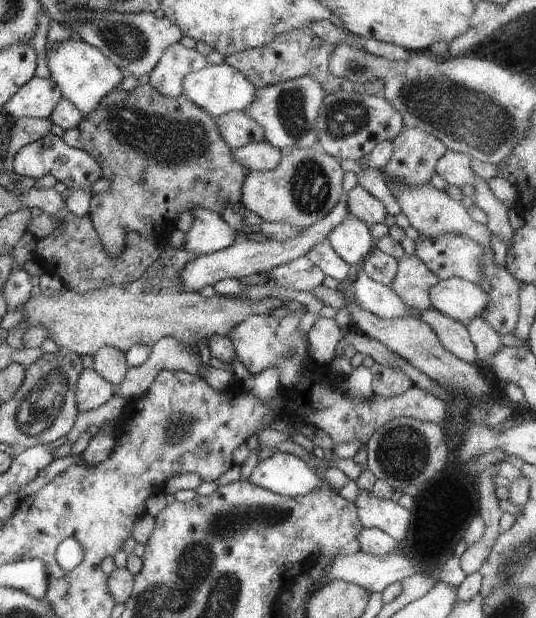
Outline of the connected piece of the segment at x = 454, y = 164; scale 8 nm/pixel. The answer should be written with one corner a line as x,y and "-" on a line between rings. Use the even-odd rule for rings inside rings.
448,149
436,165
436,174
446,180
448,184
462,187
465,184
474,185
477,174
472,170
471,158
465,154

